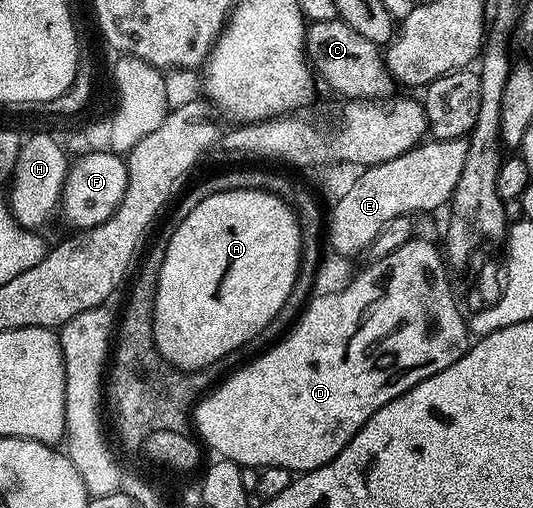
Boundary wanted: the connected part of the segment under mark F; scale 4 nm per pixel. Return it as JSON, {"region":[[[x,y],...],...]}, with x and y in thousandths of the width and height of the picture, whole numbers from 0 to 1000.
{"region":[[[206,295],[171,297],[158,297],[131,317],[126,348],[118,358],[114,425],[120,425],[141,453],[173,449],[205,431],[229,398],[238,364],[238,317],[225,301]]]}

